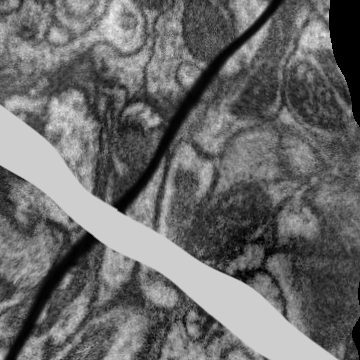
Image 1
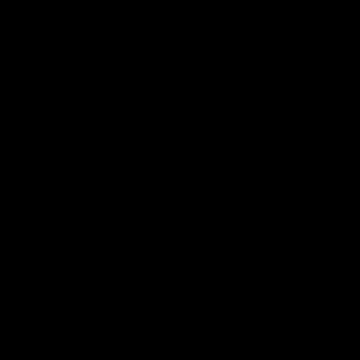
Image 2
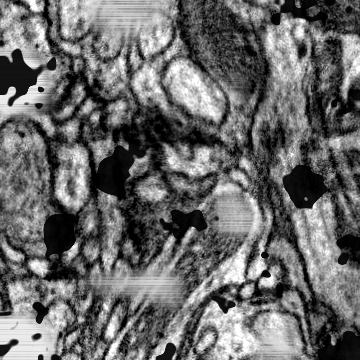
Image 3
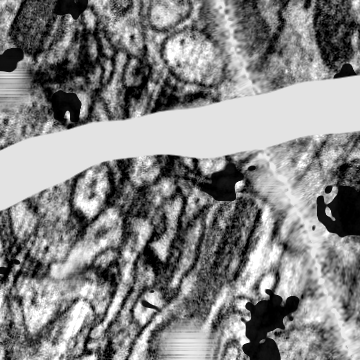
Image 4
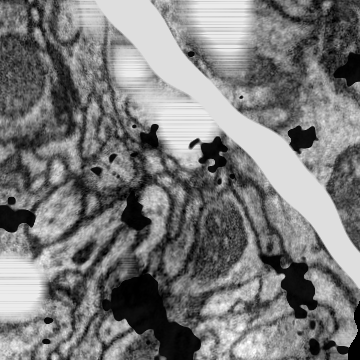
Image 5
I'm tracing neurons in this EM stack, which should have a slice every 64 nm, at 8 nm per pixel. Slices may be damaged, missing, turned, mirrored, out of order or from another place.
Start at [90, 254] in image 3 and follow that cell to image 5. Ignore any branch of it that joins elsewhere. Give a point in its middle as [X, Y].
[68, 282]

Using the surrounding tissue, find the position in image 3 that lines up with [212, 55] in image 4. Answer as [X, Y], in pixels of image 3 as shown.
[206, 85]

